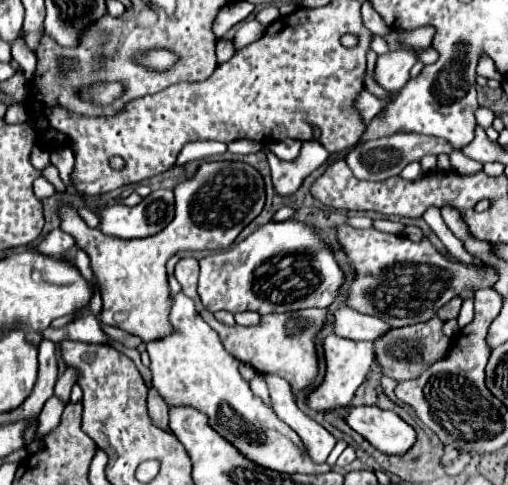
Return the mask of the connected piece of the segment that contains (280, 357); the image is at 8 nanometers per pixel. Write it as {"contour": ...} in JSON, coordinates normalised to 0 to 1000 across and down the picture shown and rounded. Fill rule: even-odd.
{"contour":[[[354,532],[346,544],[346,577],[358,590],[358,602],[382,619],[390,647],[409,664],[409,672],[417,672],[441,718],[469,738],[480,751],[492,751],[504,767],[512,771],[543,771],[559,784],[571,788],[575,812],[583,816],[587,808],[594,808],[598,800],[606,800],[622,771],[626,771],[626,734],[622,734],[622,709],[618,697],[622,689],[638,676],[642,660],[646,660],[646,639],[630,639],[630,635],[602,635],[602,639],[587,639],[587,643],[563,643],[563,647],[524,647],[516,652],[508,672],[441,672],[433,668],[417,643],[409,643],[386,602],[386,581],[390,581],[390,536],[386,532]]]}

